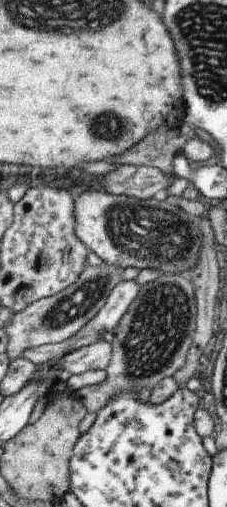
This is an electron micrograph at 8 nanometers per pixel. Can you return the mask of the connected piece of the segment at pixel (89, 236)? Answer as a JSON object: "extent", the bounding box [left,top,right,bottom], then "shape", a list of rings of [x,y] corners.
{"extent":[74,191,200,274],"shape":[[[85,191],[74,199],[74,233],[90,252],[95,252],[106,263],[127,268],[159,268],[163,273],[182,274],[197,260],[200,228],[192,216],[163,196],[150,199],[131,198],[127,195],[112,195],[105,191]]]}

